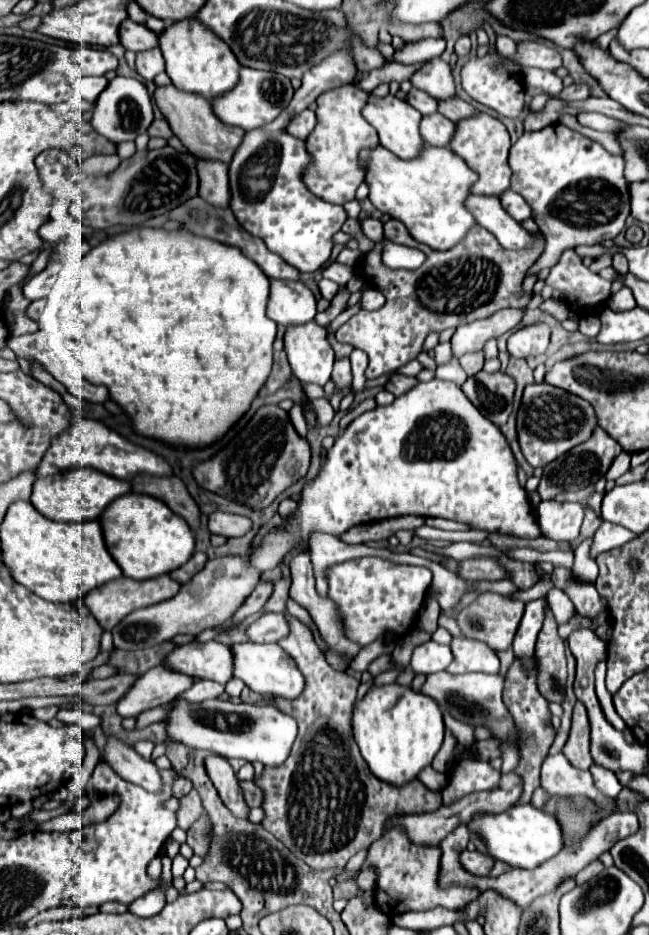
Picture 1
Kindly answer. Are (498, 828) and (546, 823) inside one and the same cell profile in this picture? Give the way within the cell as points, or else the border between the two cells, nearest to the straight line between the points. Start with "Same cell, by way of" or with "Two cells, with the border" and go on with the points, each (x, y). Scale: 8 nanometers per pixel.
Same cell, by way of (498, 833)

